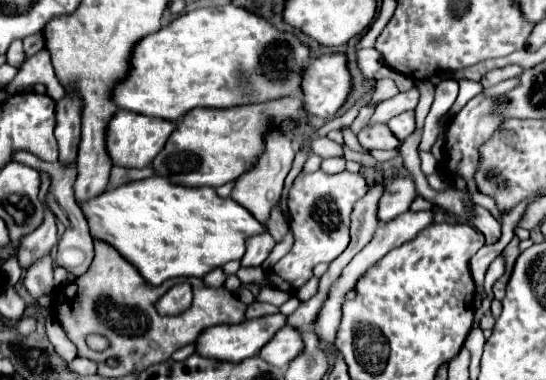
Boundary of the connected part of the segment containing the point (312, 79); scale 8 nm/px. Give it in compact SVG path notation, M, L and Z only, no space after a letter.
M324 54L314 58L304 70L302 106L308 114L330 118L346 102L350 92L350 74L344 54Z

